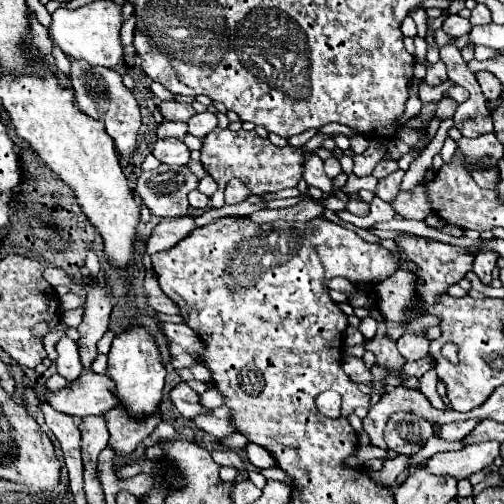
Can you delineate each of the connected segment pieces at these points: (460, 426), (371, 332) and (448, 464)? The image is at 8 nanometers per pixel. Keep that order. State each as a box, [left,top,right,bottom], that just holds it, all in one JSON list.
[[436,419,478,441],[358,317,378,339],[422,441,500,479]]

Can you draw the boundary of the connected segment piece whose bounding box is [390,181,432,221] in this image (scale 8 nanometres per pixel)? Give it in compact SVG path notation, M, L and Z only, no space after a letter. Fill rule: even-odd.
M422 181L416 189L412 189L408 193L404 193L404 191L398 193L394 203L390 203L394 213L404 217L404 219L416 219L416 221L426 219L432 213L432 207L430 207L430 203L426 199L424 187L426 187L426 181Z

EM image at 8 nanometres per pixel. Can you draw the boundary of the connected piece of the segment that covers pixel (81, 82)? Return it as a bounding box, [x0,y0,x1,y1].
[72,61,140,163]

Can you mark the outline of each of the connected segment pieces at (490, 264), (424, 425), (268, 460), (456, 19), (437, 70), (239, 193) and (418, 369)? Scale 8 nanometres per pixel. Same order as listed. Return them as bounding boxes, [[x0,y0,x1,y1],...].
[[474,249,500,285],[384,413,432,455],[246,443,276,469],[442,15,470,37],[425,60,448,86],[224,179,250,205],[398,357,434,377]]

